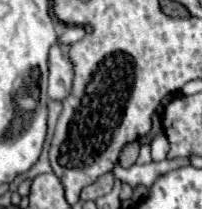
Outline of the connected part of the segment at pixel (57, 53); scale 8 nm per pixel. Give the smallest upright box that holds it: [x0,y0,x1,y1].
[49,45,73,99]

